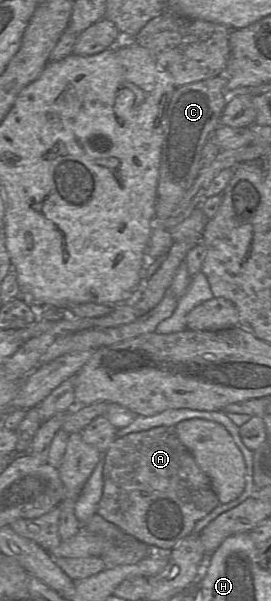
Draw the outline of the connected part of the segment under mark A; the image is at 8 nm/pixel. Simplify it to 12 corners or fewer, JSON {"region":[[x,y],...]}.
{"region":[[175,426],[117,437],[96,513],[169,552],[220,504]]}

